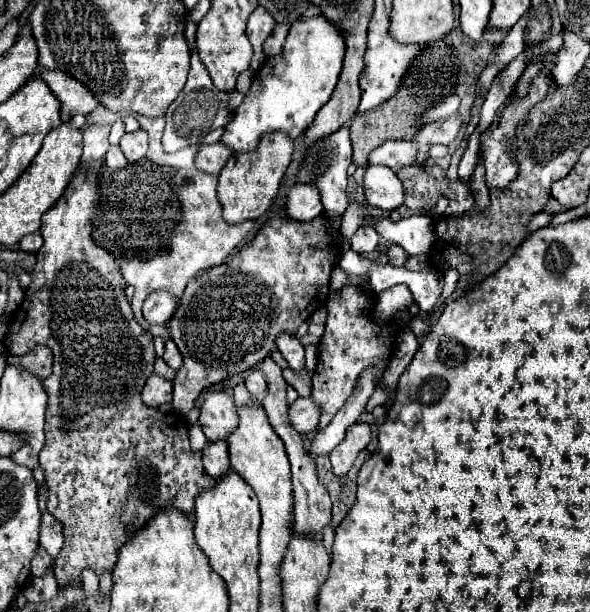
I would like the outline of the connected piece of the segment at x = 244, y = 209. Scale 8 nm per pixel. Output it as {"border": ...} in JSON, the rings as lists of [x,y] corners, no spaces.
{"border":[[[272,132],[272,136],[264,136],[264,140],[260,140],[260,148],[256,148],[252,156],[244,156],[244,152],[240,152],[240,156],[230,156],[218,176],[218,200],[224,208],[224,220],[228,224],[238,224],[262,216],[278,194],[278,186],[284,178],[290,158],[292,140],[288,140],[284,132]]]}

